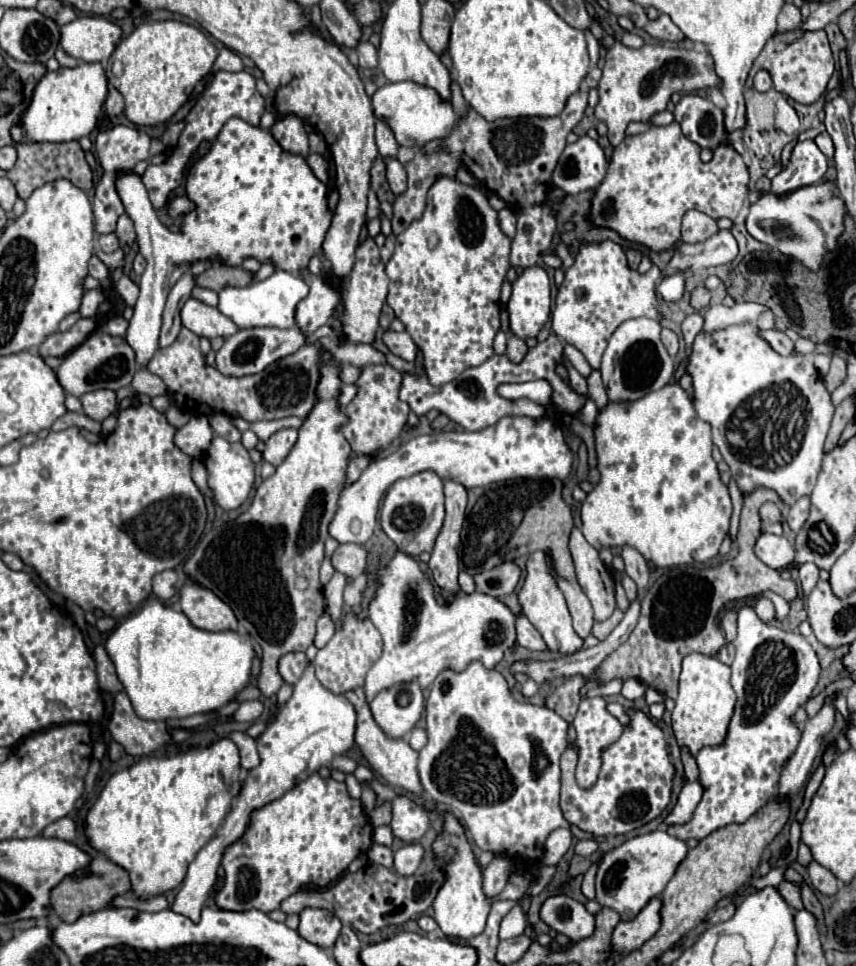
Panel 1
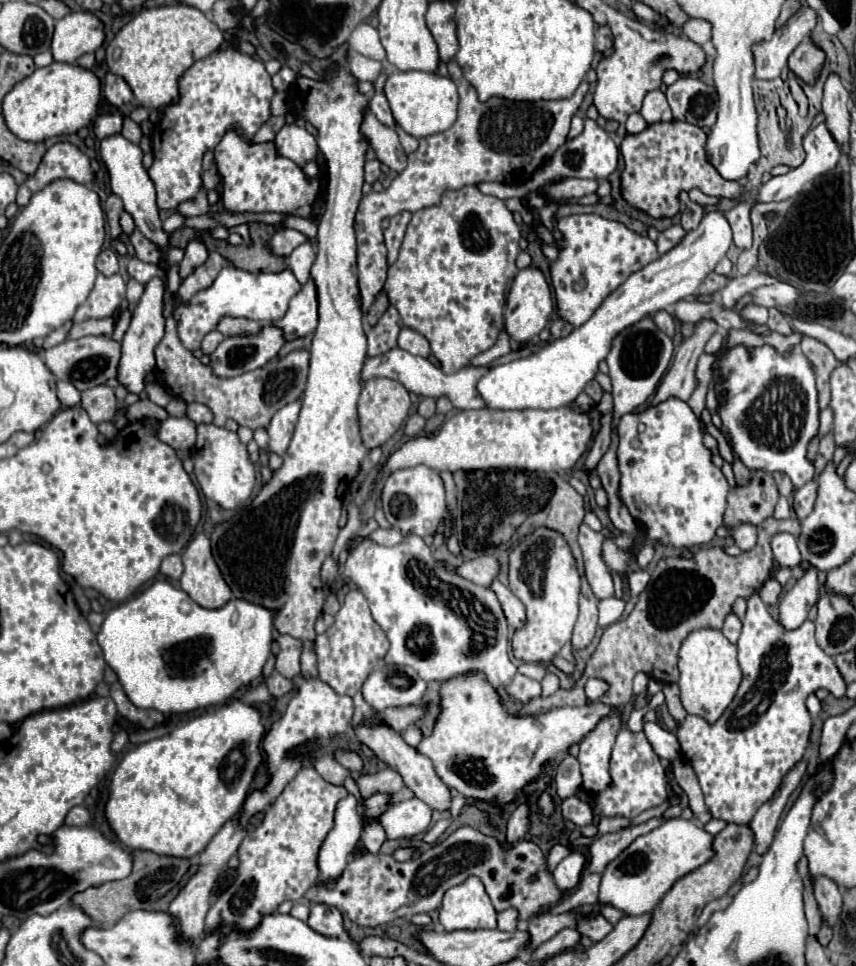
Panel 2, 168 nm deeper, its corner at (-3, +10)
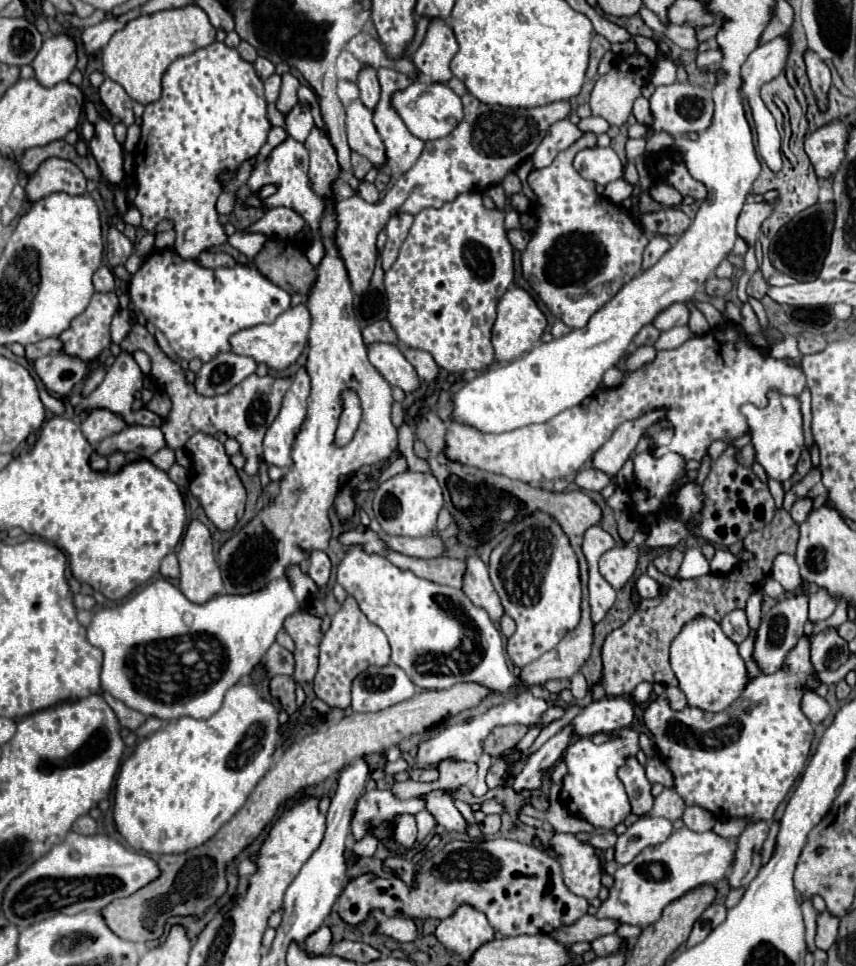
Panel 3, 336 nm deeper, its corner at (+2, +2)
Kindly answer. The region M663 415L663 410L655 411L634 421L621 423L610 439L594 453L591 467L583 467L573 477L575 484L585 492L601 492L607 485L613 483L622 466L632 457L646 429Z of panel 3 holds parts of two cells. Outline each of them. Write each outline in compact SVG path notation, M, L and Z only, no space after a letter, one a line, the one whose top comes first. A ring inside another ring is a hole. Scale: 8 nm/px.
M655 411L639 417L634 421L625 421L614 430L613 435L594 453L591 466L597 471L606 473L615 479L622 466L632 457L639 439L646 429L656 423L664 415L664 411Z
M592 466L583 467L583 469L573 477L573 480L575 484L585 492L601 492L607 485L614 482L613 478L610 478L604 472L597 471L597 469L594 469Z

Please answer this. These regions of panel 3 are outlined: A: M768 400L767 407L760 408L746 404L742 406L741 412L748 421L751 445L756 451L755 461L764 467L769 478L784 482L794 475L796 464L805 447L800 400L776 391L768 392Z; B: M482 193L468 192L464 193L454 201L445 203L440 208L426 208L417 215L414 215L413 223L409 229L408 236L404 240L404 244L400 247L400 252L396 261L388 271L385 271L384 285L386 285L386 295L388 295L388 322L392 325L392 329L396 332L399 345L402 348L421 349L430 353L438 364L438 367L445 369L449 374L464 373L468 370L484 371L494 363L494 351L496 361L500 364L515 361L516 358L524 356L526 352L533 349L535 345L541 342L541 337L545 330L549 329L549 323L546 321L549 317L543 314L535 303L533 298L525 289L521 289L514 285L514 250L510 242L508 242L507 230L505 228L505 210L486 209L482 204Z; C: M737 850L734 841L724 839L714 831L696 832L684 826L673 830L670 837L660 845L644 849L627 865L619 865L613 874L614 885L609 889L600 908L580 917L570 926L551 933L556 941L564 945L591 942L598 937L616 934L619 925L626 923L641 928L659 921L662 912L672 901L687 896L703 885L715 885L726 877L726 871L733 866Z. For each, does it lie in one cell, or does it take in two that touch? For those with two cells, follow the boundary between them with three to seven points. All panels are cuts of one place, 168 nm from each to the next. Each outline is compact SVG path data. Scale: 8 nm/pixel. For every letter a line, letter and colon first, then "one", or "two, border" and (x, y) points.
A: one
B: two, border (513, 285), (503, 293), (495, 306), (495, 320), (490, 334), (494, 350)
C: two, border (594, 912), (600, 918), (609, 917), (621, 923)

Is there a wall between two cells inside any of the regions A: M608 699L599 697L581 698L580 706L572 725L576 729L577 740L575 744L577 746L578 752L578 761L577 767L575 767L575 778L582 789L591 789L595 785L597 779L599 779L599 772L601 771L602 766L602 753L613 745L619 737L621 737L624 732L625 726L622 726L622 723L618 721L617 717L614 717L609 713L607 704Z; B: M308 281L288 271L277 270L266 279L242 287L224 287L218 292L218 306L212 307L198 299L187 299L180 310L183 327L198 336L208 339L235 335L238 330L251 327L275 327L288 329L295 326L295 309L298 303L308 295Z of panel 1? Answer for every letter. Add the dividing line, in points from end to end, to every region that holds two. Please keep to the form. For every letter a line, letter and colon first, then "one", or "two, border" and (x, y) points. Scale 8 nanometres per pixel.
A: one
B: two, border (216, 308), (225, 314), (239, 329)

